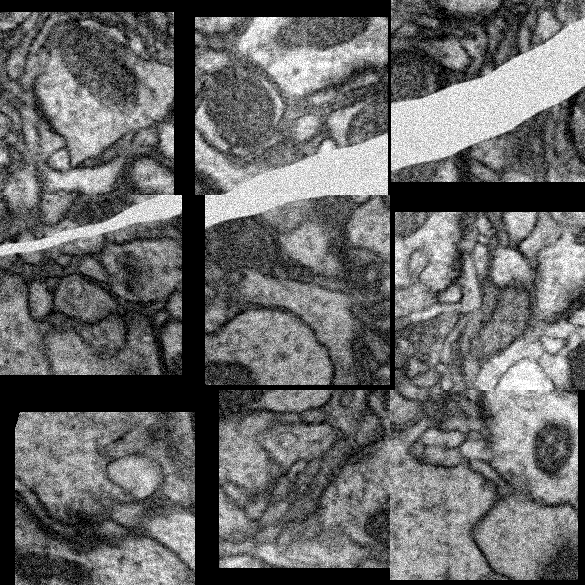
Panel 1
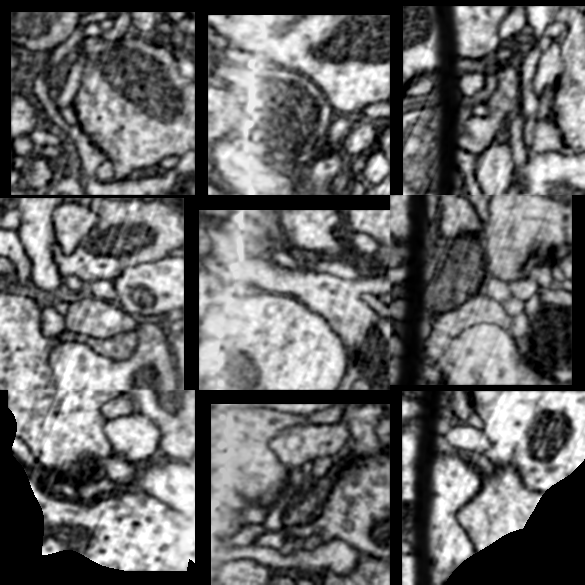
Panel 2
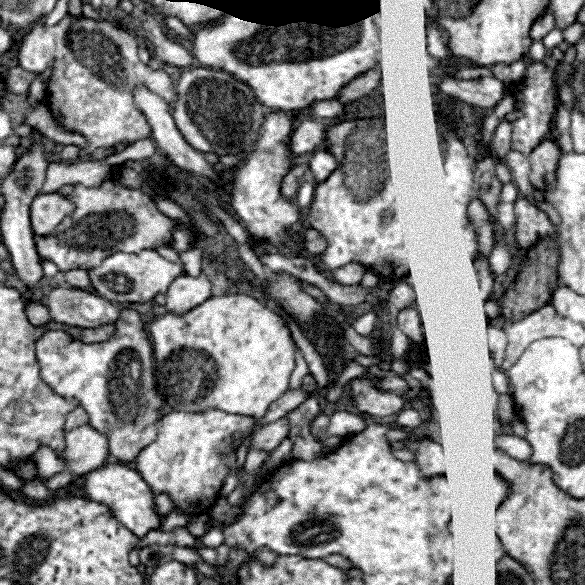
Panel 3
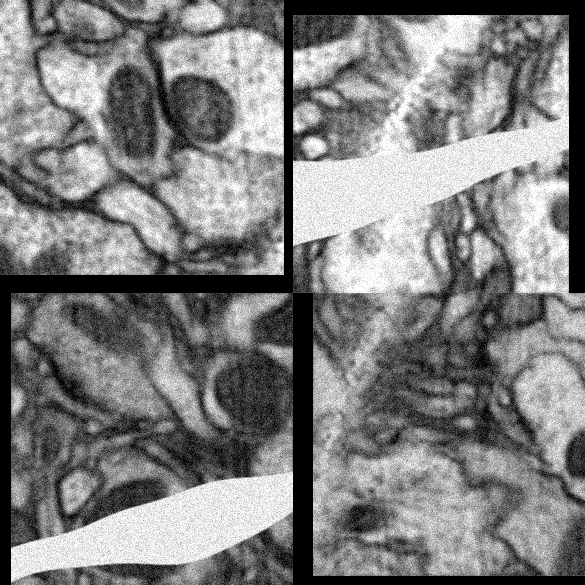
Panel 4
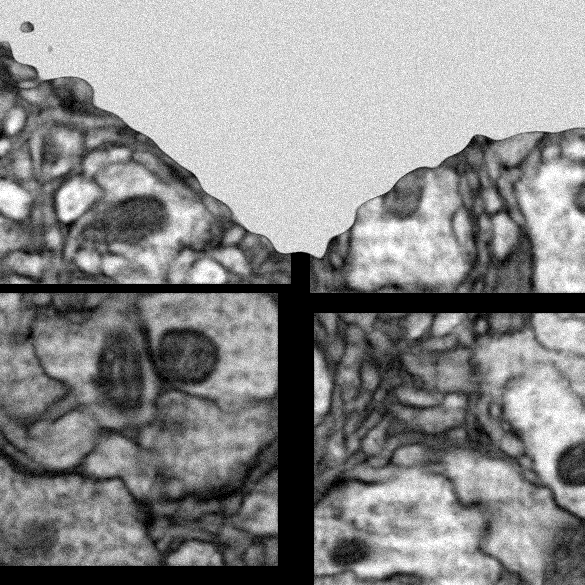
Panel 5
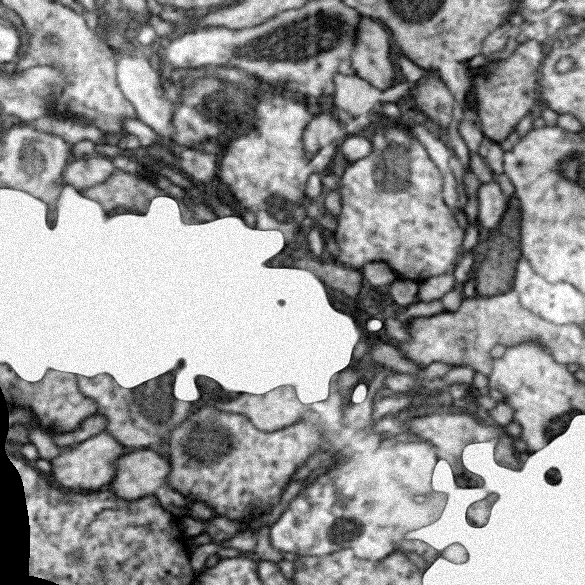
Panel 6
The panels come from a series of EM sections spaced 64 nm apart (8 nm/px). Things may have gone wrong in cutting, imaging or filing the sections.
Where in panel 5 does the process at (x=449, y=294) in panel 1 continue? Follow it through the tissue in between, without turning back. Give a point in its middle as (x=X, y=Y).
(x=462, y=221)

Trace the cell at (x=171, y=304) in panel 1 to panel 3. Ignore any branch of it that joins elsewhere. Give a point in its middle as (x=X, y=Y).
(x=187, y=291)

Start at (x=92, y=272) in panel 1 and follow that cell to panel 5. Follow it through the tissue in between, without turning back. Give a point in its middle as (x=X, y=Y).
(x=88, y=259)

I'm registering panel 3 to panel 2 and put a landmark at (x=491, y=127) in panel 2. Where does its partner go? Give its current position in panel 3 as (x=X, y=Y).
(x=532, y=128)

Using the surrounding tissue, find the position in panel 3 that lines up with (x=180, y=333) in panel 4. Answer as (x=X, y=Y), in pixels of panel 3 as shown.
(x=154, y=54)

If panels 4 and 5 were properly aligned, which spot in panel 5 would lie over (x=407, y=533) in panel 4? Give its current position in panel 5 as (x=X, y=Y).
(x=404, y=565)

